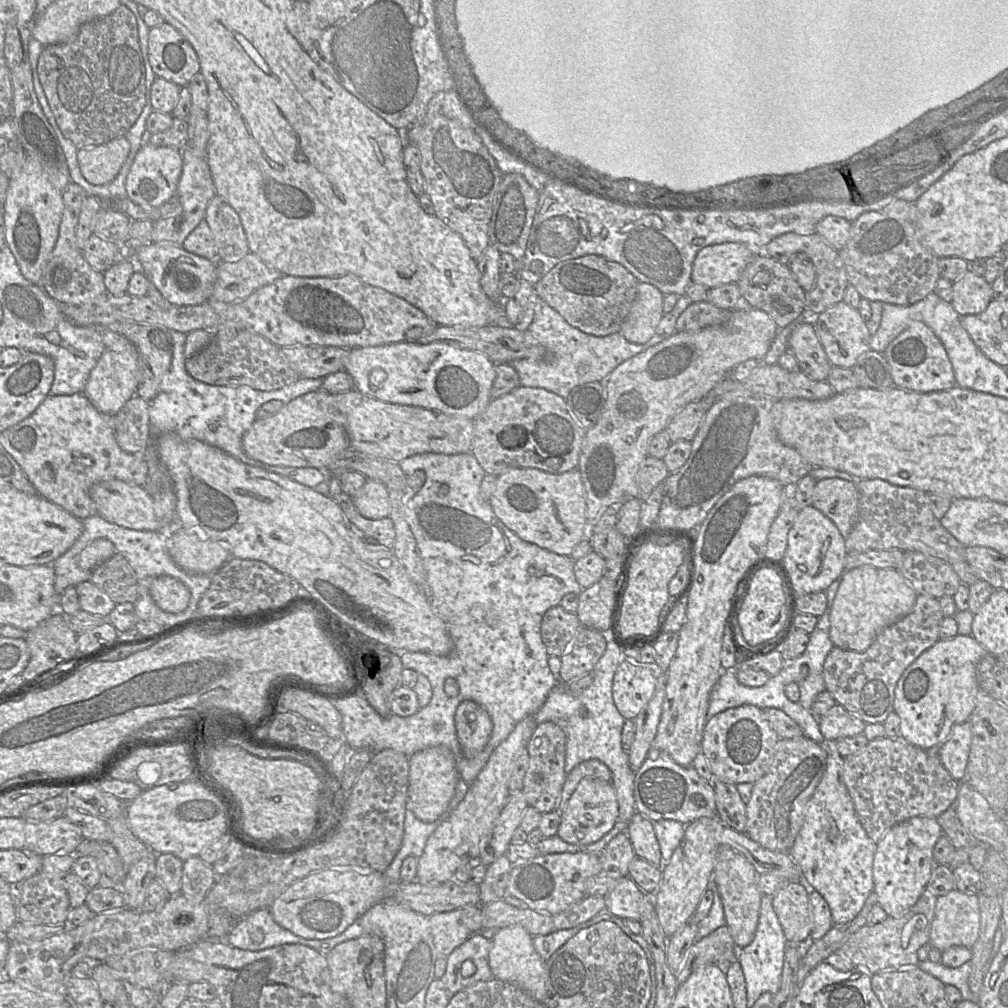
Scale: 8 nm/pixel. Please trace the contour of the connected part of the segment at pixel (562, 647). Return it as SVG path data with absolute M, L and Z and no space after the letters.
M560 605L549 609L541 622L541 636L548 655L562 657L582 627L576 613L569 613Z

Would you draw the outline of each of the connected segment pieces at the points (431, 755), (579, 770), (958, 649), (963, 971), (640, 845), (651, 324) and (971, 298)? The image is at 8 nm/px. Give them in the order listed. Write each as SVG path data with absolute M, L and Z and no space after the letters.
M445 746L427 748L410 756L408 799L415 816L426 823L437 820L447 809L459 780L454 756Z
M597 759L586 760L574 767L566 776L561 792L560 802L555 809L556 812L562 814L569 798L575 791L579 782L584 778L598 778L612 782L612 773L603 762Z
M972 635L939 639L910 664L897 682L894 712L900 718L901 736L921 749L941 746L954 726L969 720L981 691L976 666L988 651Z
M928 959L919 962L918 968L935 977L944 985L955 986L961 992L963 1000L977 1001L977 997L971 992L968 985L968 978L971 973L970 961L957 968L950 968L941 962L935 963Z
M635 812L628 823L626 832L636 857L642 858L656 867L664 865L652 821Z
M639 282L637 297L620 333L631 343L645 344L655 334L664 315L664 295L655 286Z
M970 269L952 282L952 292L951 304L961 317L982 313L993 299L991 284Z

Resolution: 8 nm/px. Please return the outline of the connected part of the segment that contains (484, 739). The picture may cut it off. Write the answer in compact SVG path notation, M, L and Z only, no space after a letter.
M465 700L455 712L455 727L463 754L469 759L481 752L490 740L493 723L482 706Z

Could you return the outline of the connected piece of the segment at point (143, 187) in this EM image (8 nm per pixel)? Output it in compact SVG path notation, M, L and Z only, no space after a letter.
M144 144L137 152L126 179L127 197L142 208L157 208L176 195L182 174L182 152L169 147Z

